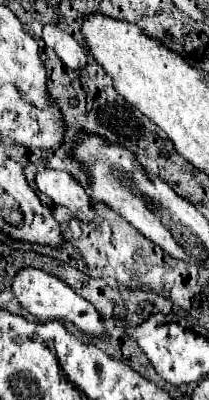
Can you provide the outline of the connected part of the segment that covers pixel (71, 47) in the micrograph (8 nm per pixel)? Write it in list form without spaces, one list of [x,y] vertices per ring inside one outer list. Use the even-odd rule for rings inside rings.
[[[45,24],[43,34],[41,34],[43,42],[47,48],[53,48],[55,54],[61,58],[61,62],[69,68],[69,70],[83,70],[87,66],[87,56],[89,50],[85,46],[81,46],[71,34],[67,34],[65,30],[59,30],[53,24]]]

